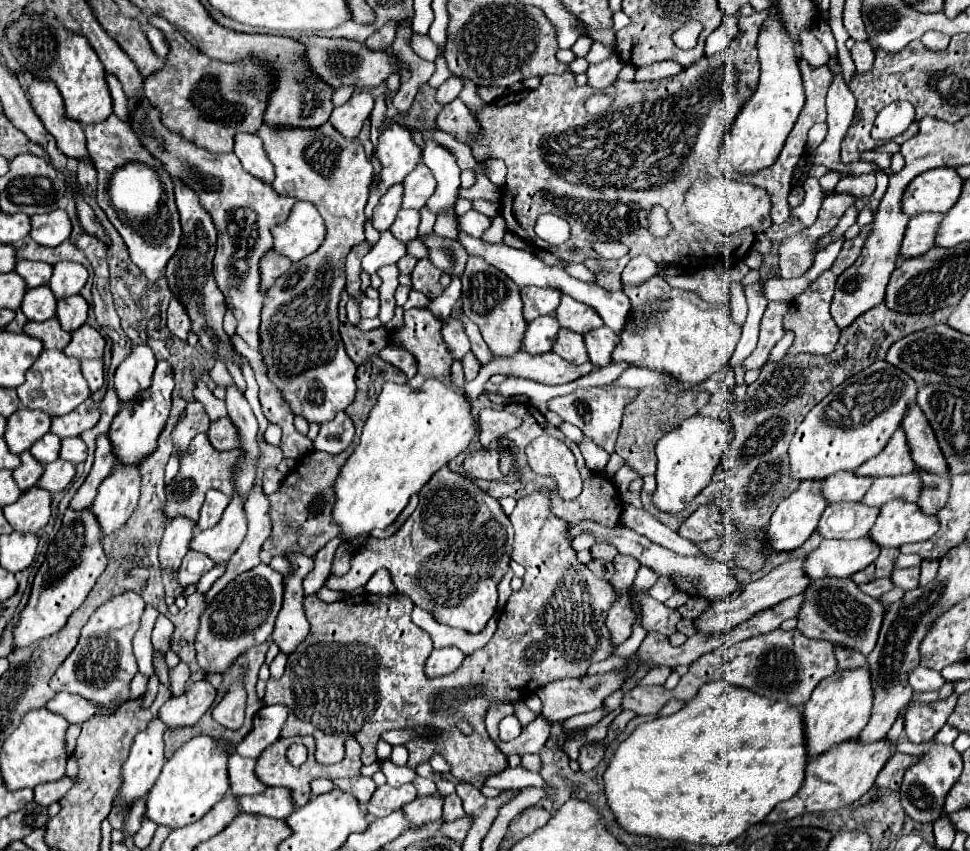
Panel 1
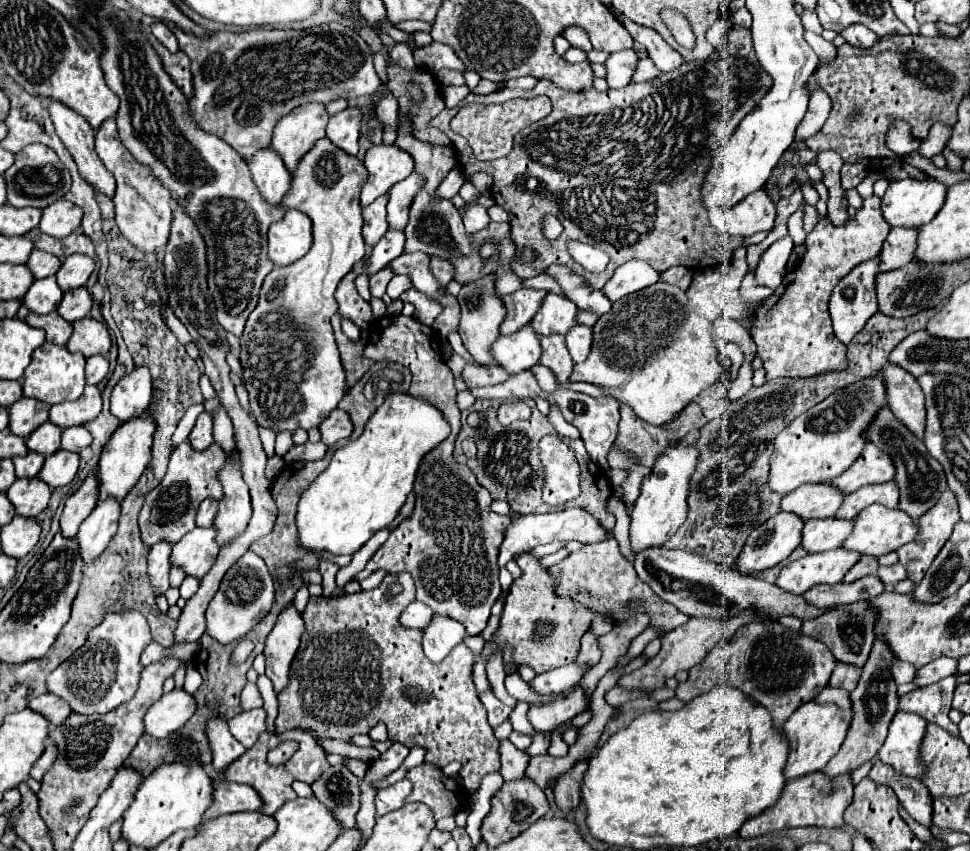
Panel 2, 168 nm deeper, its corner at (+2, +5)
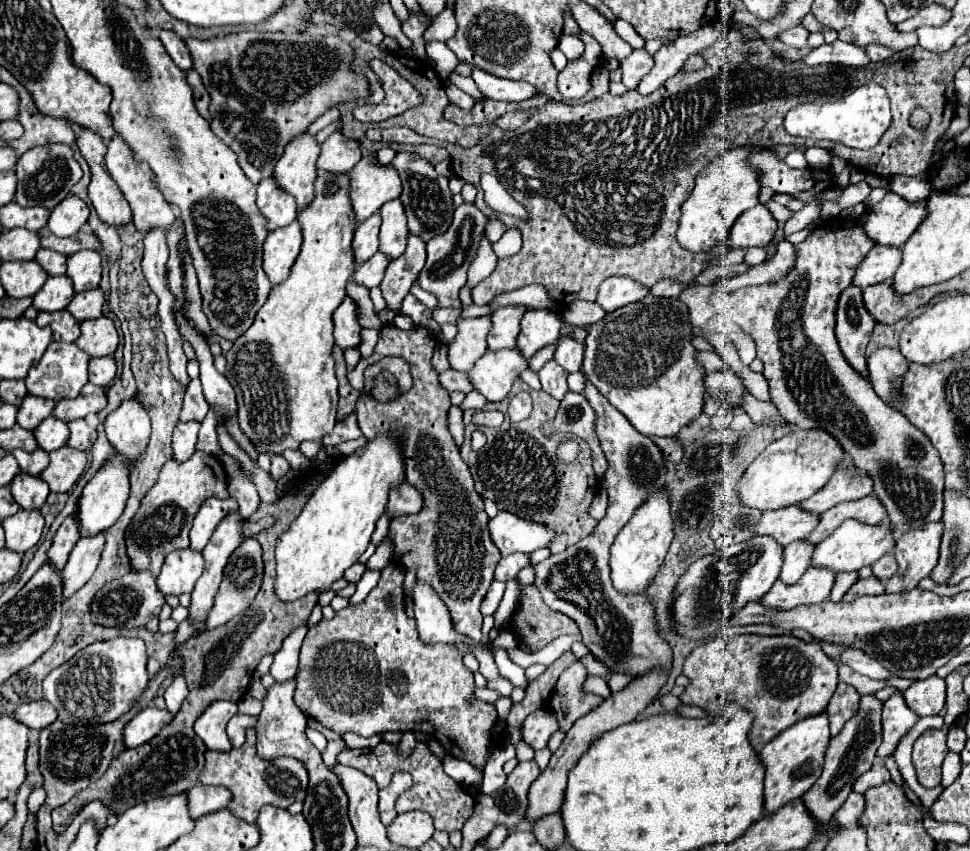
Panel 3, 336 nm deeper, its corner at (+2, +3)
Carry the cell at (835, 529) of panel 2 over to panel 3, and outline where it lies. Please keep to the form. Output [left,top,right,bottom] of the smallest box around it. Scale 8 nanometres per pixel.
[780,541,814,585]

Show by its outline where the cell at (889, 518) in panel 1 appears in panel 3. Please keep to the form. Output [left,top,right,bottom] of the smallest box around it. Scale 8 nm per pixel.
[810,521,894,573]

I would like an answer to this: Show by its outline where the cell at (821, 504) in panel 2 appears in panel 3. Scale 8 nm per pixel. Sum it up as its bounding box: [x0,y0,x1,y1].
[754,505,818,547]

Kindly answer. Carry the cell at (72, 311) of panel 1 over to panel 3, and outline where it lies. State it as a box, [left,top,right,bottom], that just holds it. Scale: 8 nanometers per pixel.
[68,289,104,321]

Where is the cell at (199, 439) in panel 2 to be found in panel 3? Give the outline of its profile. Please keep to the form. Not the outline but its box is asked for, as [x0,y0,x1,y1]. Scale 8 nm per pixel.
[172,421,200,461]

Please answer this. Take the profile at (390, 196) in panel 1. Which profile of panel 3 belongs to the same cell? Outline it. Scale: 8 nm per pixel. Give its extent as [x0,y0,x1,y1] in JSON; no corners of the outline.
[352,213,380,265]

